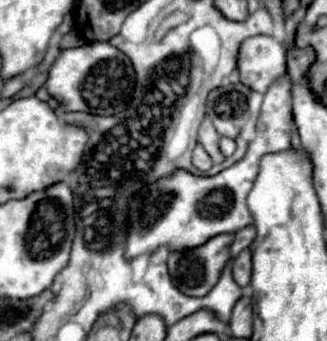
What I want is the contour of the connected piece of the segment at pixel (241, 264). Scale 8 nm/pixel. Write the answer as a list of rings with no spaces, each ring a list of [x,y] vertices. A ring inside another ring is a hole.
[[[245,248],[237,258],[233,266],[233,278],[243,288],[251,282],[251,250]]]

